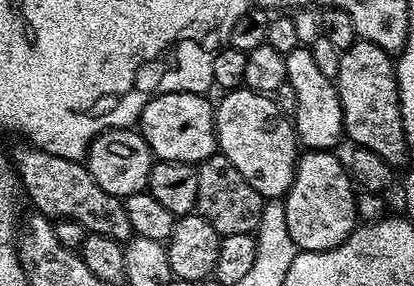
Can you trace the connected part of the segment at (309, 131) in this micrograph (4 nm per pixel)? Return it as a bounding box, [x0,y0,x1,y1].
[285,46,343,150]

